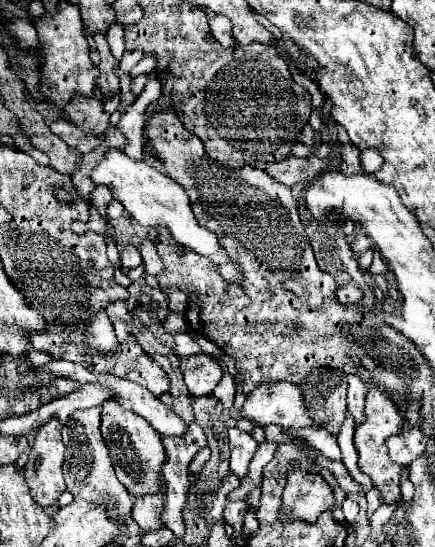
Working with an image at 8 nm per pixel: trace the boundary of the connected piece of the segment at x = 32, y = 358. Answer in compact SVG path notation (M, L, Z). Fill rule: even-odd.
M30 349L28 351L27 359L19 366L20 372L26 372L28 369L32 367L37 367L40 365L44 365L50 361L52 357L48 355L48 353L44 351L37 351L35 349Z

